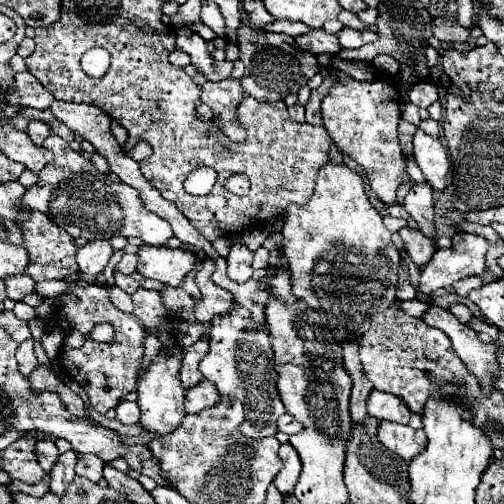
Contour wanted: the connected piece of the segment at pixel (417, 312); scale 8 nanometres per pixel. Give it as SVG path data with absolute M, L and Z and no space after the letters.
M420 300L402 302L402 308L404 308L410 316L416 316L416 318L422 318L422 316L428 312L428 304L426 304L426 302L420 302Z

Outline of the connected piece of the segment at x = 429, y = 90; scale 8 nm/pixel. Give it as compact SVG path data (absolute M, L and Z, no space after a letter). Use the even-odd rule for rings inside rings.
M424 80L424 82L414 84L414 88L410 88L408 98L418 108L428 108L428 106L432 106L438 100L438 88L432 82Z

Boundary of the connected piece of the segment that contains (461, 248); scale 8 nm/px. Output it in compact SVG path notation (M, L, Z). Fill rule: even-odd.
M456 232L448 250L436 250L434 260L420 270L420 290L432 294L440 288L454 286L464 276L484 274L486 268L488 240L474 234Z

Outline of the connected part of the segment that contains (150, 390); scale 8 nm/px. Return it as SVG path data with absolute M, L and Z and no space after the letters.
M164 350L154 358L154 362L150 364L148 372L144 374L144 378L138 382L138 406L142 410L140 416L140 424L144 430L154 432L158 436L166 436L170 432L174 432L182 418L186 416L184 412L184 394L186 390L182 388L180 380L178 380L178 370L180 370L180 356L164 356Z

